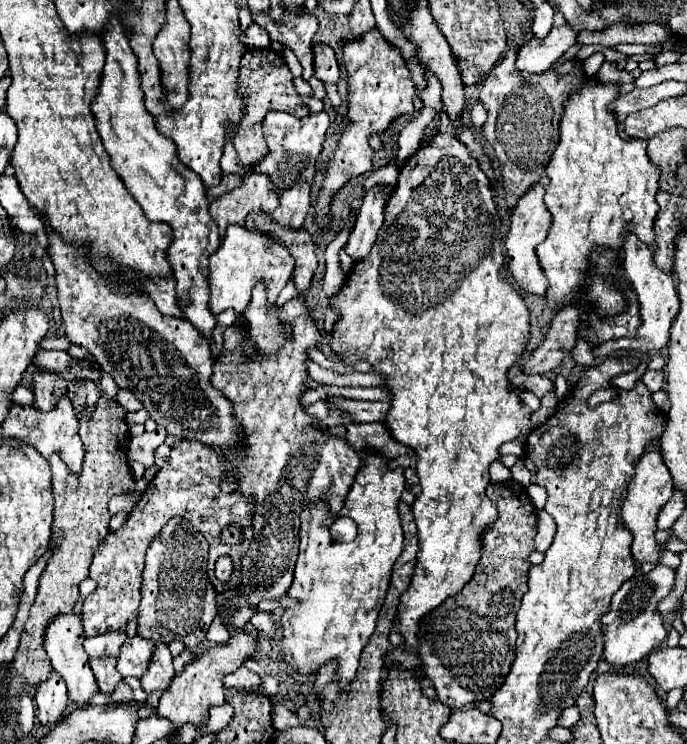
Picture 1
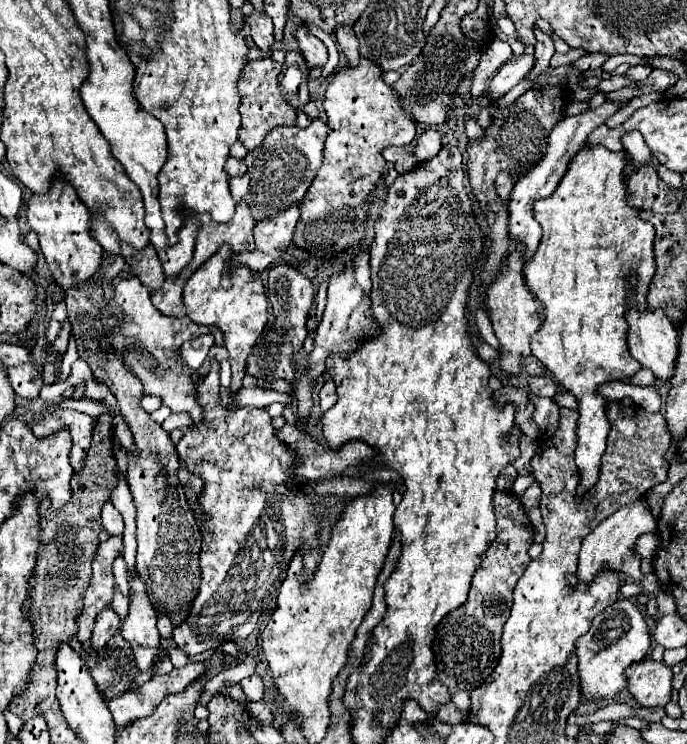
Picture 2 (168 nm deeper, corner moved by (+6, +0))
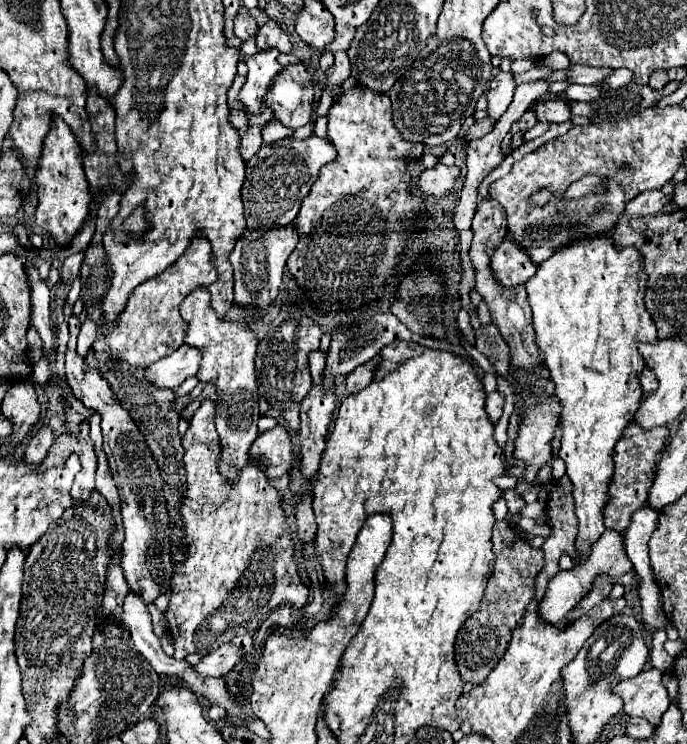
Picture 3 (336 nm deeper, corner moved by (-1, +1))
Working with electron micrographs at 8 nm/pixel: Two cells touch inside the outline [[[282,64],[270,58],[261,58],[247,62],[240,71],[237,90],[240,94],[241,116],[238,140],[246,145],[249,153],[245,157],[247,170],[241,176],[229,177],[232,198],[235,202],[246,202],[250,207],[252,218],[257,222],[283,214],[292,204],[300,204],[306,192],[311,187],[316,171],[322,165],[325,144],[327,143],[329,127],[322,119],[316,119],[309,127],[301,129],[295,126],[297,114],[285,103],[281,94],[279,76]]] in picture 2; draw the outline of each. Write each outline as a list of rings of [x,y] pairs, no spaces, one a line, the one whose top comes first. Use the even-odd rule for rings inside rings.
[[[261,58],[247,62],[240,71],[237,90],[240,94],[241,116],[240,129],[238,130],[238,140],[246,145],[248,150],[254,150],[263,143],[264,137],[272,131],[274,127],[291,126],[296,121],[297,114],[285,103],[281,94],[279,76],[282,64],[270,58]]]
[[[319,118],[312,121],[310,126],[305,129],[295,125],[274,127],[264,137],[263,143],[260,143],[258,148],[249,150],[247,153],[245,157],[247,170],[243,175],[229,177],[232,198],[235,199],[235,202],[246,202],[250,207],[252,218],[257,222],[283,214],[292,204],[300,204],[316,177],[316,171],[322,165],[328,131],[327,123]]]

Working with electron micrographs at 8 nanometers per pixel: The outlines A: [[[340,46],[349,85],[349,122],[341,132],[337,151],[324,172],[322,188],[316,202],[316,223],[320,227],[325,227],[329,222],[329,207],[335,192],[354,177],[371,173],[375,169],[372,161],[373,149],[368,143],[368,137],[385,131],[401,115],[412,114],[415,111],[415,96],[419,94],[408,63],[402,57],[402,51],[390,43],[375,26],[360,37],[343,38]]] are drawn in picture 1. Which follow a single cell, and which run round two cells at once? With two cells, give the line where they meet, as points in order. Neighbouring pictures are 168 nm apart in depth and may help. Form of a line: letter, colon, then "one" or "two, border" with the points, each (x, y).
A: one

